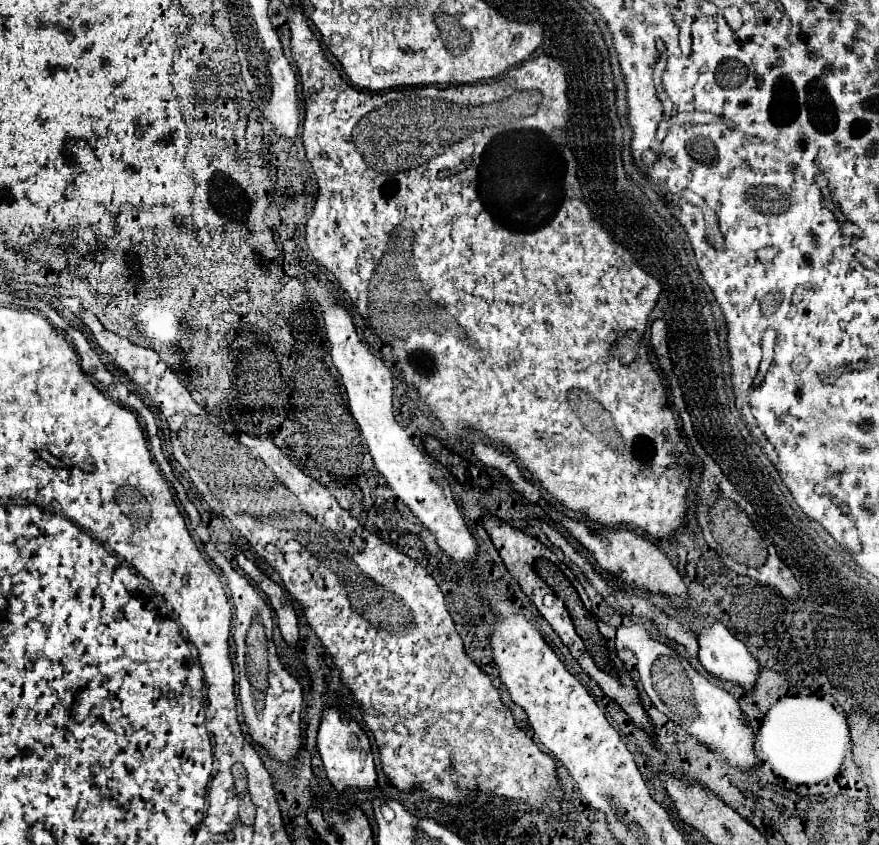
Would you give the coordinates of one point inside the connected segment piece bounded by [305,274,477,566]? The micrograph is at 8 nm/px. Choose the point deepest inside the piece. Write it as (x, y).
(368, 382)

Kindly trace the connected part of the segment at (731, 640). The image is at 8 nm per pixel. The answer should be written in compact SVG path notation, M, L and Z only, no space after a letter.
M717 618L707 622L701 630L697 630L697 642L699 642L697 658L711 676L717 676L723 680L733 680L733 682L741 684L743 688L753 686L753 680L757 678L757 672L759 672L759 662L747 652L745 644L741 640L737 640Z

